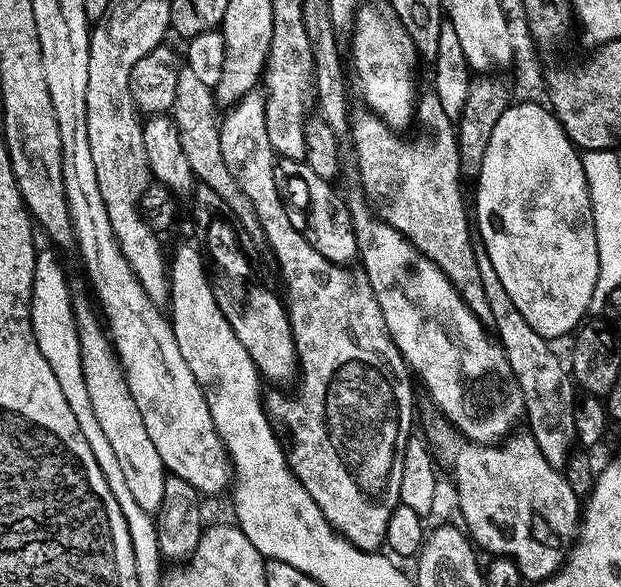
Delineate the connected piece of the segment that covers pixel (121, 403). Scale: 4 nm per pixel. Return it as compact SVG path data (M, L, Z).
M77 284L71 287L83 376L90 396L91 408L94 410L96 420L100 422L104 436L116 453L136 504L145 512L159 513L168 473L163 466L163 459L160 458L156 446L148 435L148 430L145 429L144 418L140 415L135 399L132 398L125 372L118 360L109 333L97 309L94 310L89 298L81 292Z

